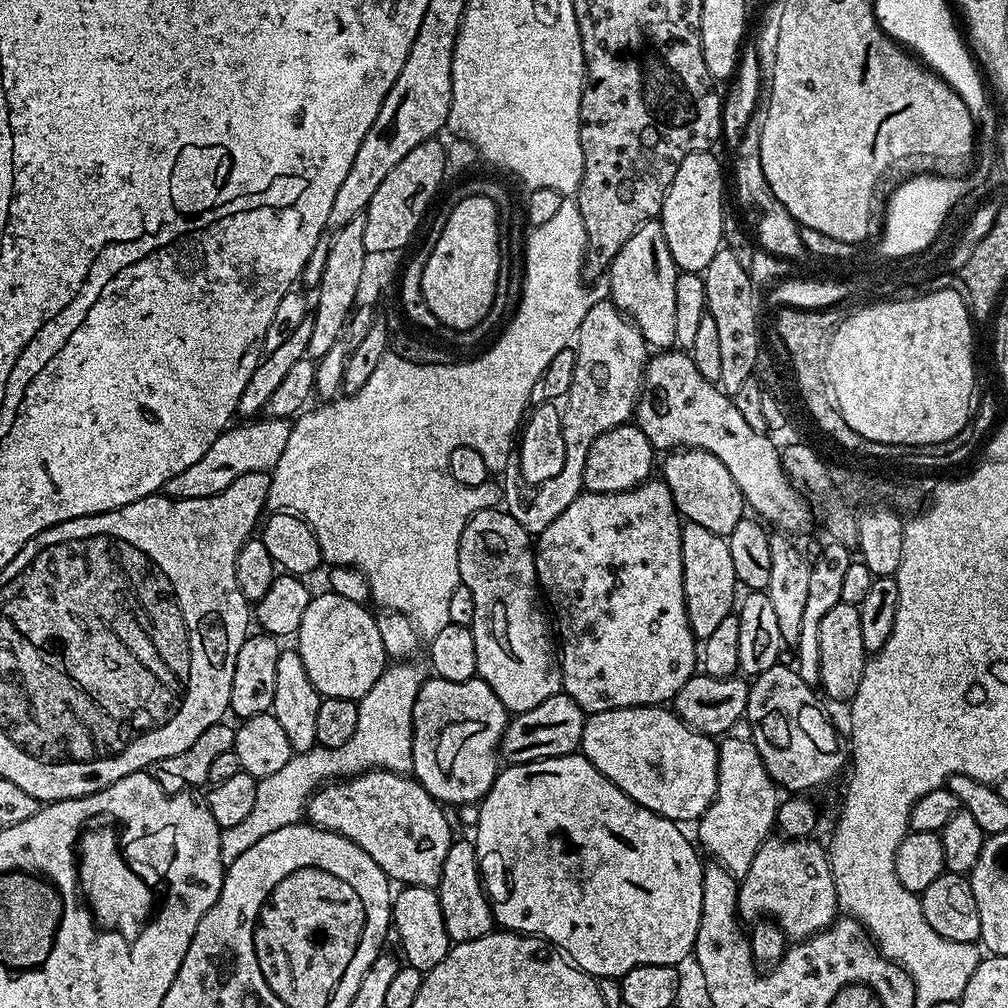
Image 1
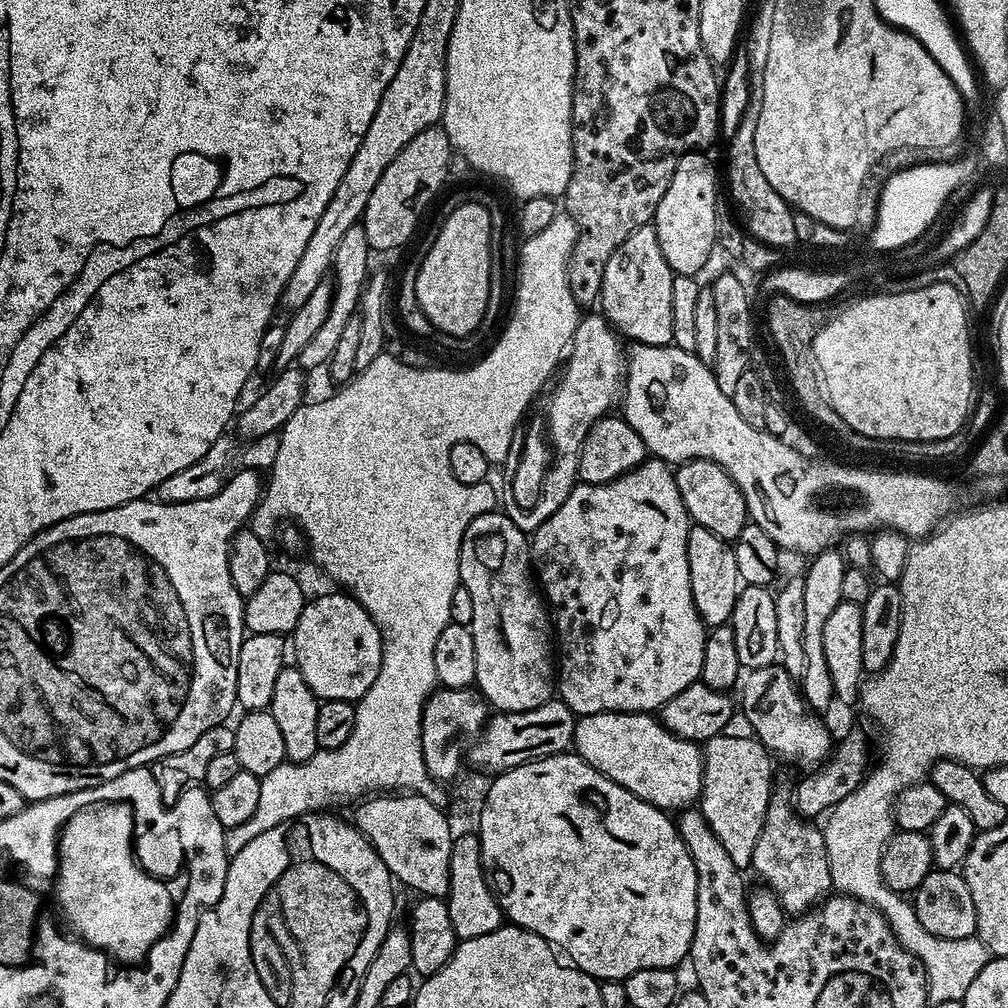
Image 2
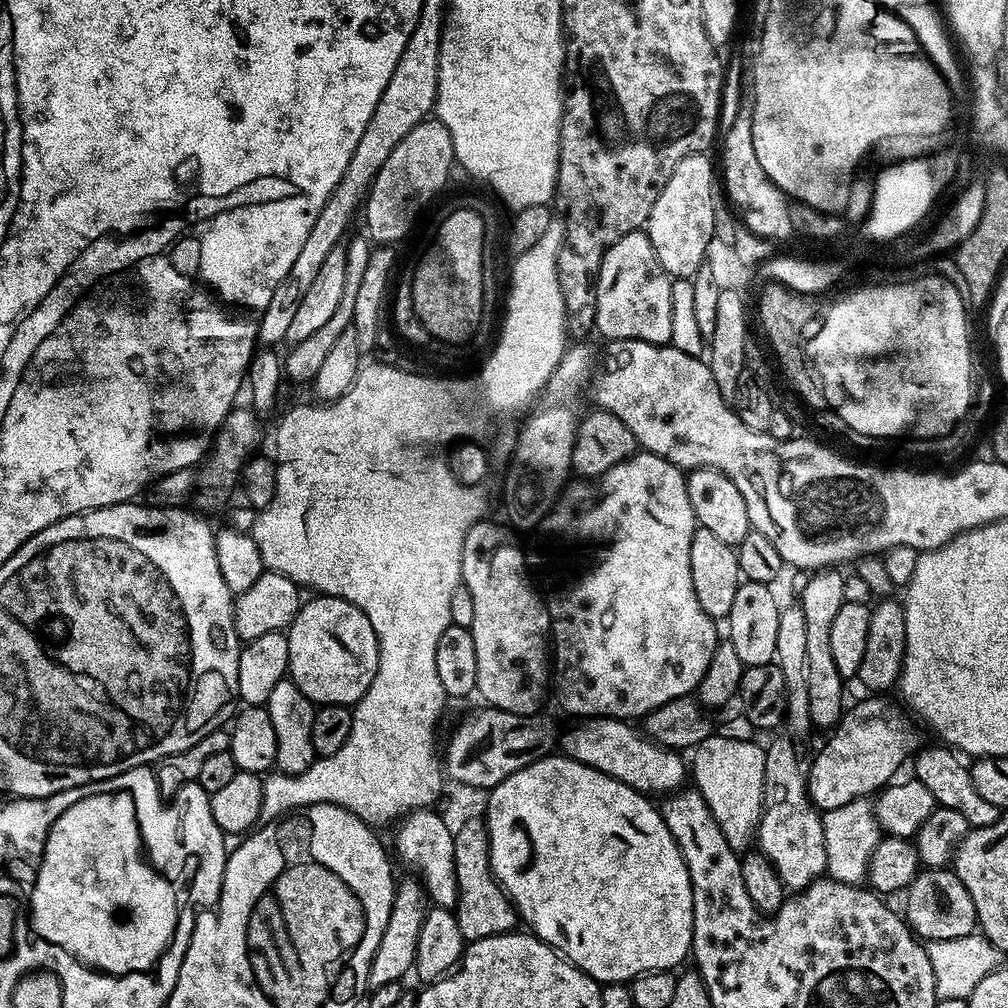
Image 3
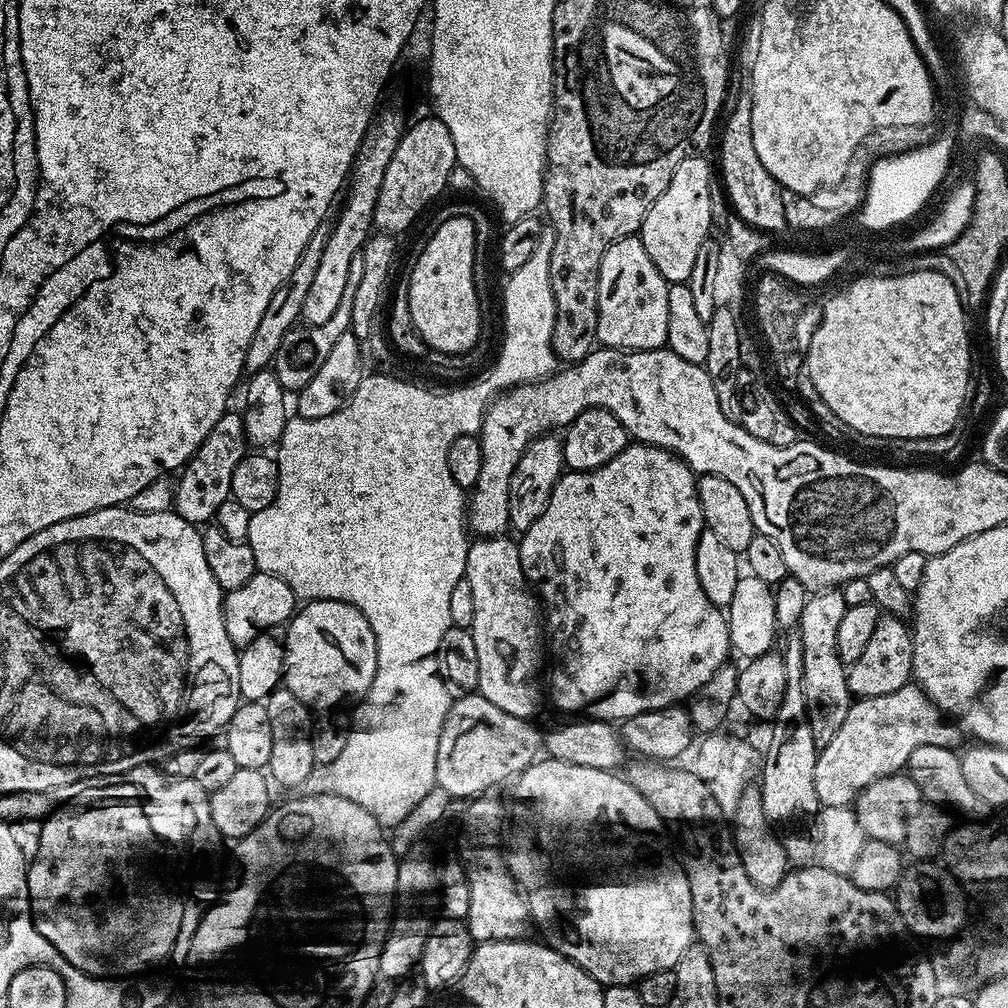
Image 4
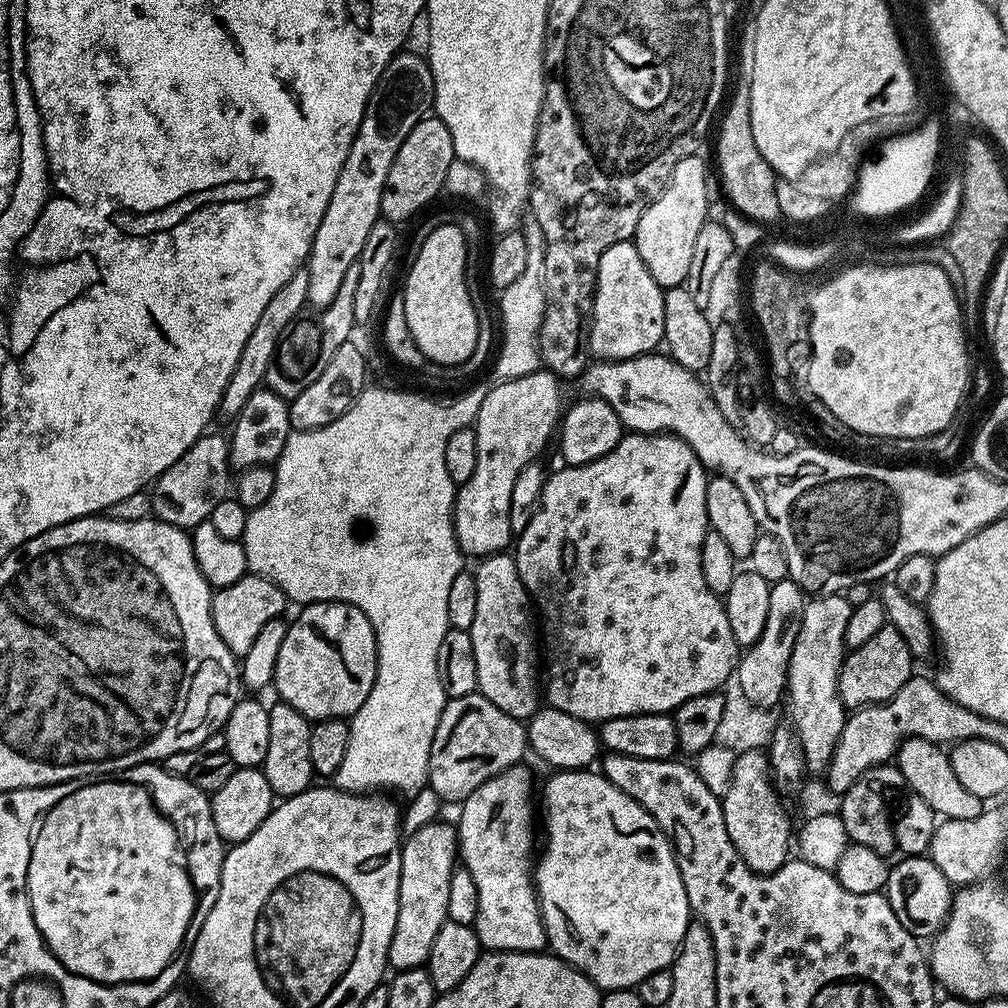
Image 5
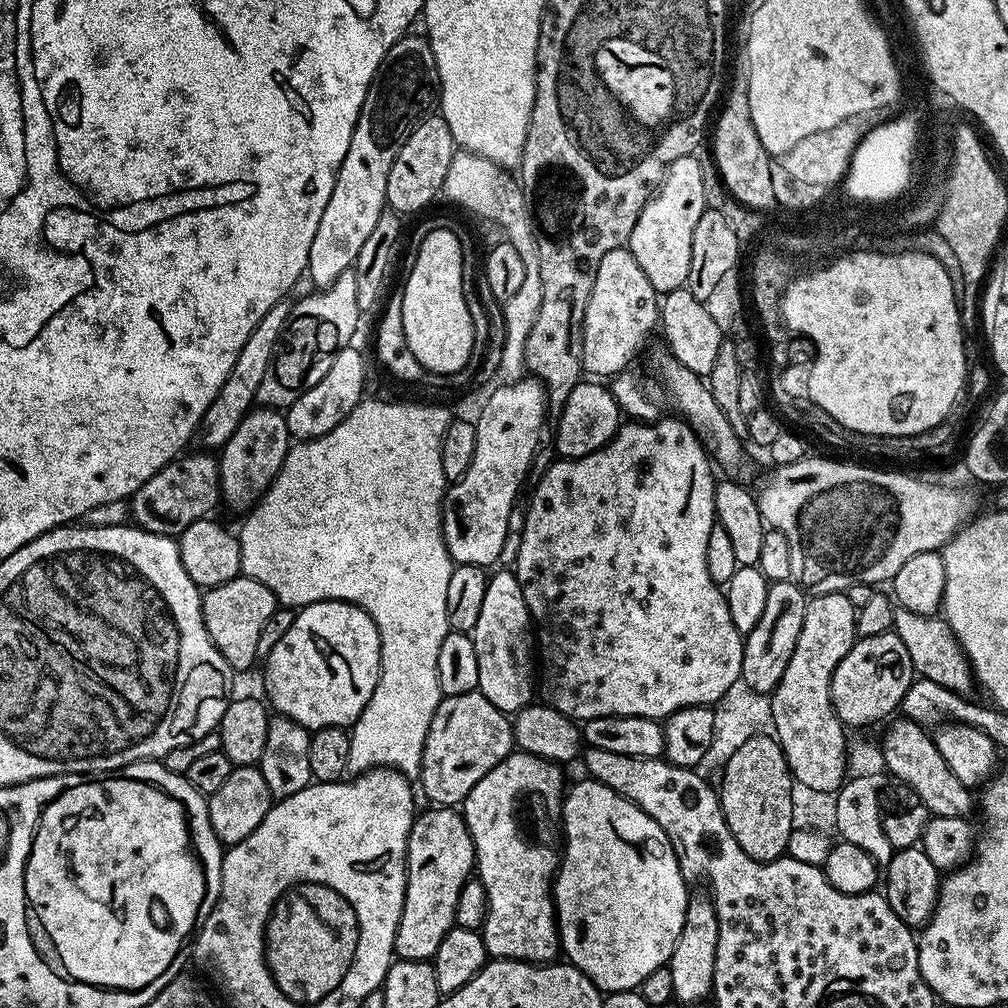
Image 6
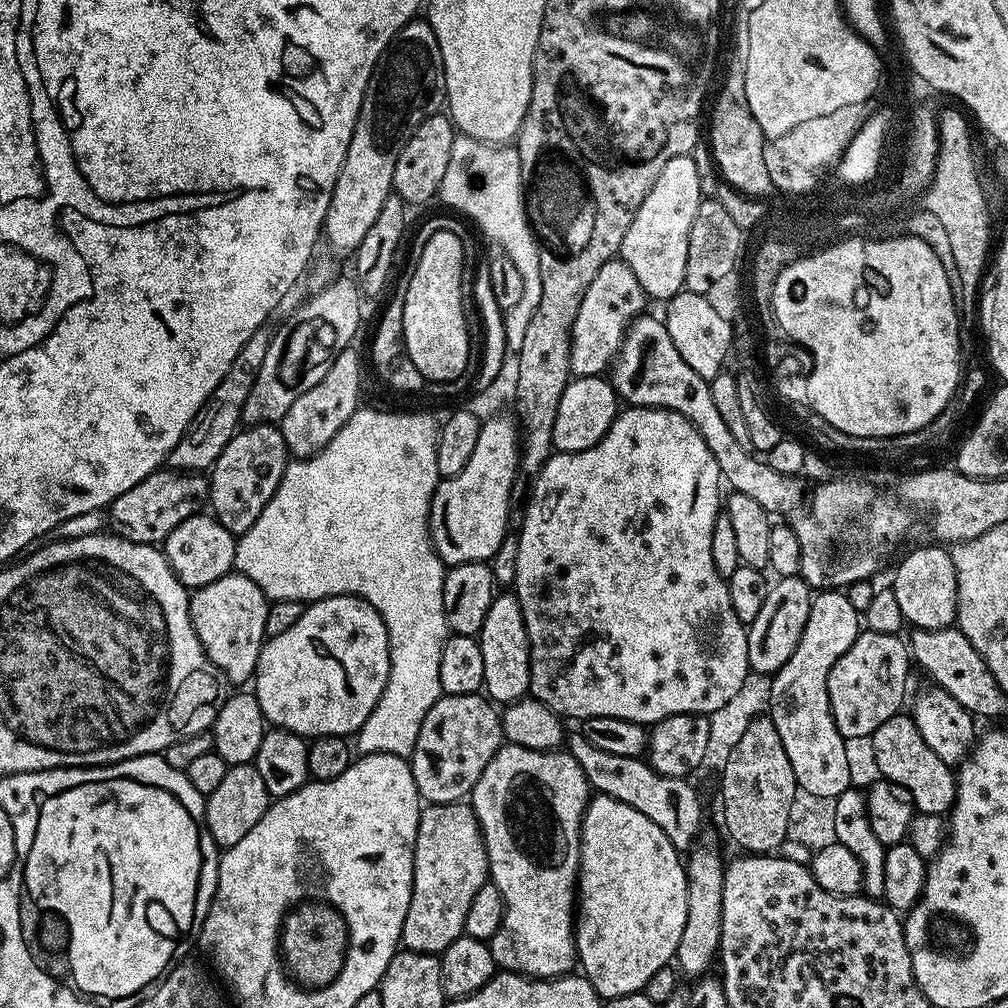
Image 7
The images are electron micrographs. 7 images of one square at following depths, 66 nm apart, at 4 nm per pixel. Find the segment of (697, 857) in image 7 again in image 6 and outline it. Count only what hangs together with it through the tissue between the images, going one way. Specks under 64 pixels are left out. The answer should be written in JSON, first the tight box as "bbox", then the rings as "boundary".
{"bbox":[666,891,718,1005],"boundary":[[[693,891],[689,895],[682,934],[678,934],[678,942],[666,965],[674,977],[674,1000],[677,1005],[696,1004],[712,996],[714,958],[718,954],[718,914],[712,899],[701,892]]]}

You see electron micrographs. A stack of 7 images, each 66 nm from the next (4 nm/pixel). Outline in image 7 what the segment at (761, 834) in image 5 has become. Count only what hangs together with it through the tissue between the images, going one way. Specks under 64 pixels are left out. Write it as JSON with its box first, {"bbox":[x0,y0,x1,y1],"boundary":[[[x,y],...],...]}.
{"bbox":[719,714,797,854],"boundary":[[[761,714],[749,722],[719,779],[720,804],[724,807],[724,828],[728,831],[729,838],[740,847],[740,850],[748,854],[775,853],[788,839],[787,822],[797,786],[790,758],[786,758],[786,746],[782,746],[782,738],[778,738],[778,730],[771,715]]]}

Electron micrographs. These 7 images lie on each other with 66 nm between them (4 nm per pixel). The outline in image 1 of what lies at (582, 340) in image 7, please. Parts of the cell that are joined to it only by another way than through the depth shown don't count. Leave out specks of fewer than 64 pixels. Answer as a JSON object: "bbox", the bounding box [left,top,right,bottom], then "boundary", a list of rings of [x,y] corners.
{"bbox":[606,219,677,350],"boundary":[[[659,219],[647,220],[637,232],[618,250],[608,267],[606,281],[613,304],[635,324],[642,338],[653,349],[668,350],[676,344],[674,338],[674,282],[677,274],[676,259],[666,246],[666,234],[662,234]]]}

